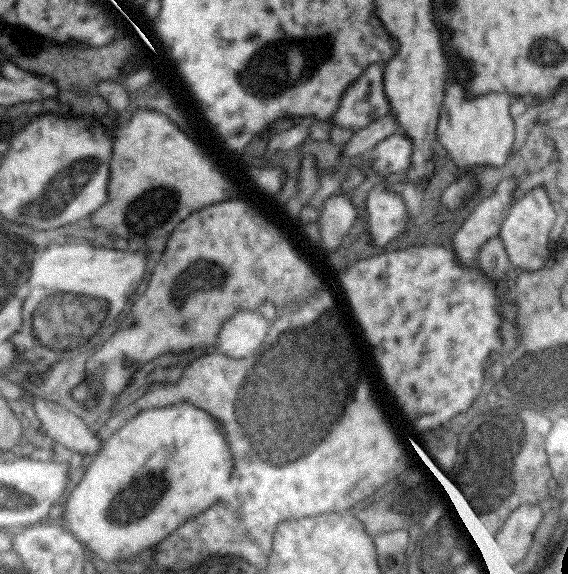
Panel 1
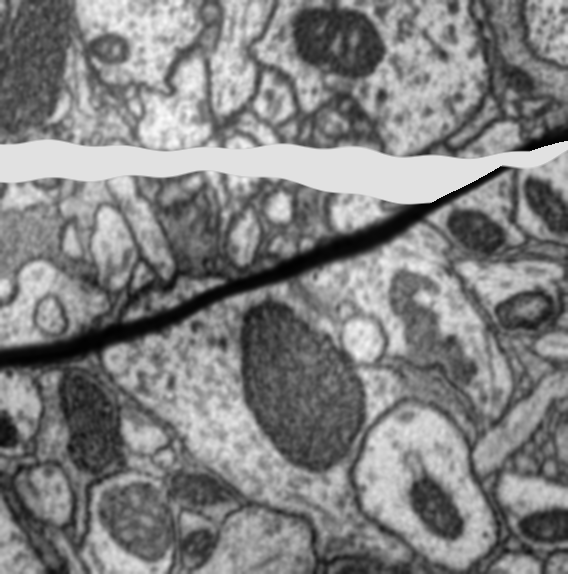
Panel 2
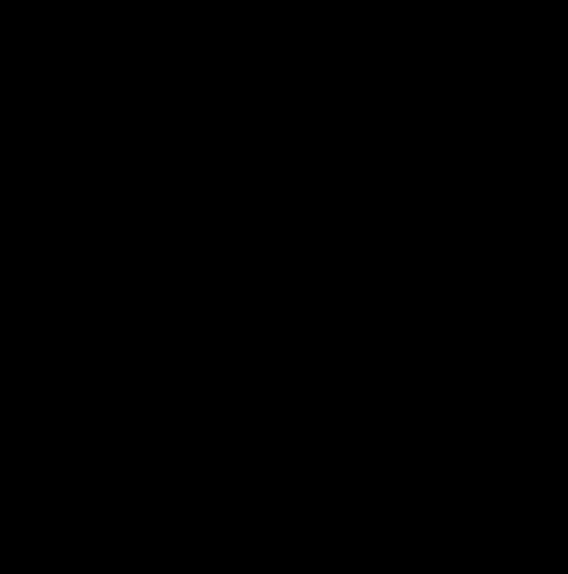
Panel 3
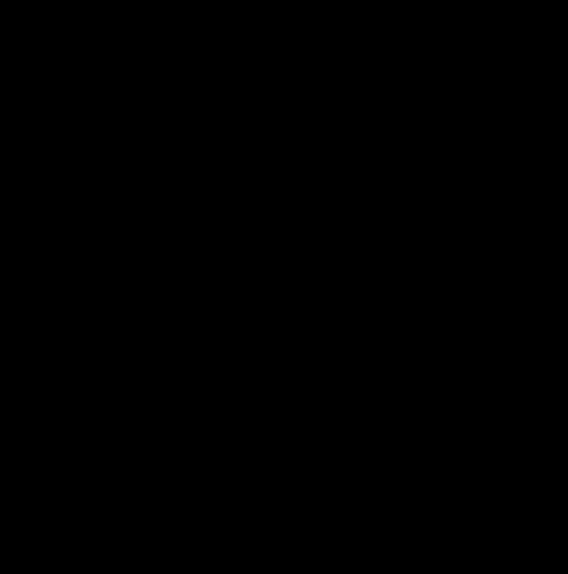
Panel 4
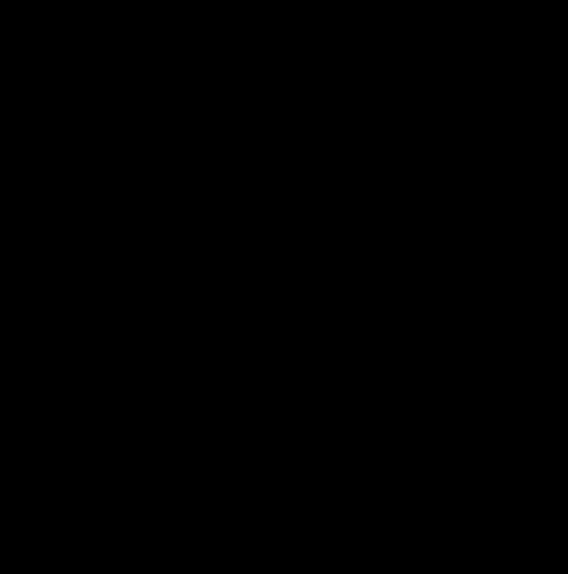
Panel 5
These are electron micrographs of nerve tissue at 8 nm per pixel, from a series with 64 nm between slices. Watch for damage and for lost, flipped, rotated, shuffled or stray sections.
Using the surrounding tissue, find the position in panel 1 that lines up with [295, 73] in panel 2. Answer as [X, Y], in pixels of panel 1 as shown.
[344, 81]

